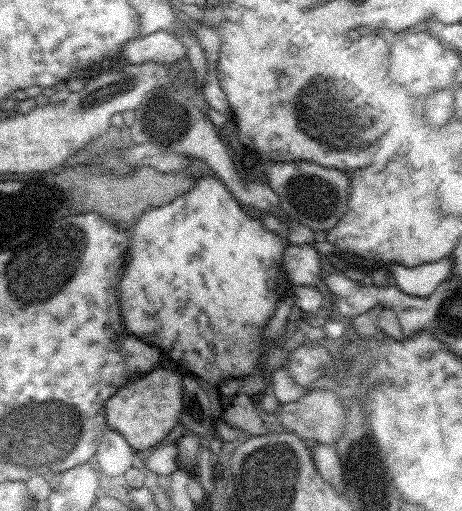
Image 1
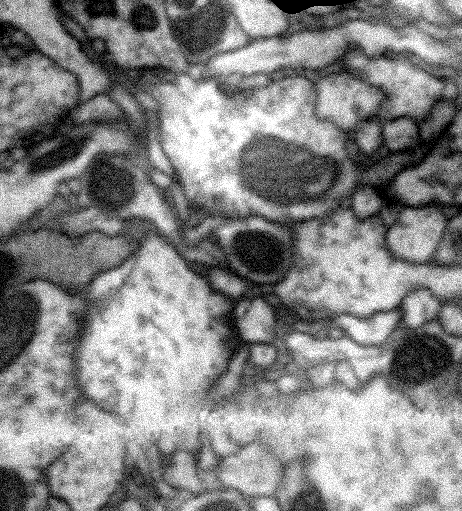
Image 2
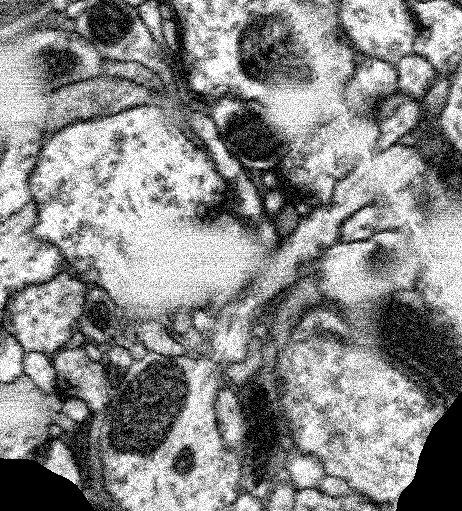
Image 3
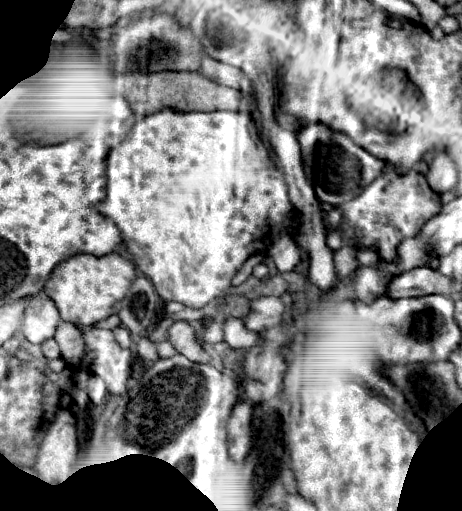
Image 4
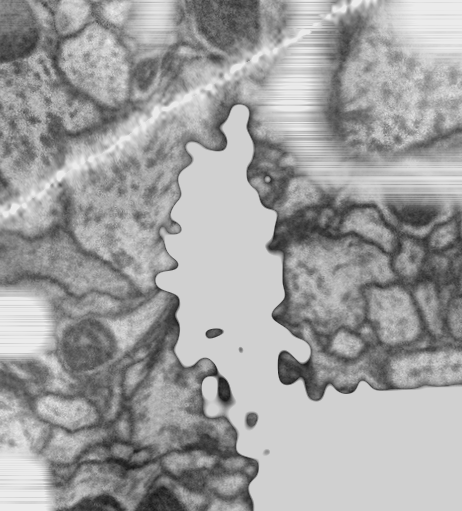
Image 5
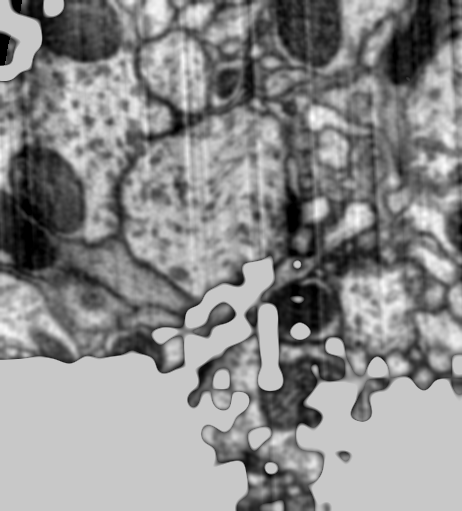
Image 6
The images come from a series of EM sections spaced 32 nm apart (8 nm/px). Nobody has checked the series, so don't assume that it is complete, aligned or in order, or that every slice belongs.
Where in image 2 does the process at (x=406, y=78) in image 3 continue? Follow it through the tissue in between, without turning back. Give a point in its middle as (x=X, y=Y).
(x=402, y=133)

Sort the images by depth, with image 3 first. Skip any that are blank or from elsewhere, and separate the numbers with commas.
3, 4, 6, 5, 1, 2

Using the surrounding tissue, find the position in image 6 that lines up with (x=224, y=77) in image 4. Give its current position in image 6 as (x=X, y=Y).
(x=163, y=318)

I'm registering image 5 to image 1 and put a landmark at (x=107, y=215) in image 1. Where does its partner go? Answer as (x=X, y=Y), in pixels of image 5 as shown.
(x=45, y=240)

